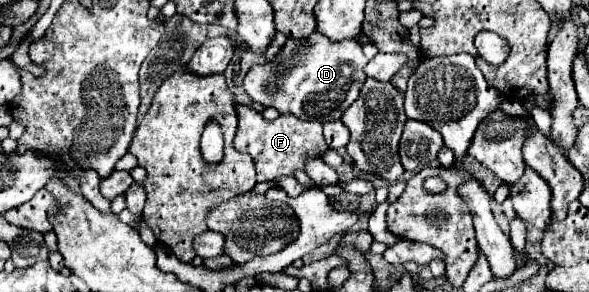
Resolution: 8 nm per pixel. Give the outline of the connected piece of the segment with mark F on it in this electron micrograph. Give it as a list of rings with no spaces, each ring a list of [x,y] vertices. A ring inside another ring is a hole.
[[[237,104],[235,110],[239,118],[235,148],[253,156],[257,168],[257,182],[275,180],[279,176],[293,176],[297,168],[303,168],[305,158],[321,156],[329,148],[323,138],[323,128],[319,120],[299,120],[291,114],[283,114],[277,120],[265,120],[261,112],[243,104]]]

